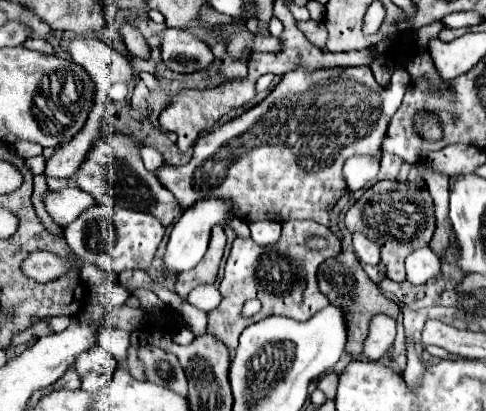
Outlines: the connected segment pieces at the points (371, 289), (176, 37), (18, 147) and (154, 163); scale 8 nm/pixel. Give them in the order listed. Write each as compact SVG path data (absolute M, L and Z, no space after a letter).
M344 250L342 254L328 258L326 262L322 262L322 266L318 268L318 282L320 282L320 292L338 308L342 308L344 318L346 318L346 330L348 330L348 342L346 342L346 352L352 358L360 358L362 350L364 350L364 340L368 338L368 330L370 330L370 320L376 314L386 314L390 318L396 318L400 312L400 306L396 302L392 302L390 298L386 298L386 294L382 294L382 290L368 278L368 274L362 270L358 258L354 256L354 252Z
M166 28L162 32L162 60L176 74L192 74L208 70L214 64L214 54L204 40L188 30Z
M18 141L13 145L12 152L22 159L28 159L42 154L43 148L34 142Z
M144 146L144 148L140 150L140 156L142 156L142 162L144 162L144 166L146 166L150 172L154 172L158 166L162 166L162 164L164 164L164 160L162 160L162 154L160 154L158 150L154 150L154 148L148 148L148 146Z

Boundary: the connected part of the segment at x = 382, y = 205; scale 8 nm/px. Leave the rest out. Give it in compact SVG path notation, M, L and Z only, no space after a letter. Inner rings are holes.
M380 180L380 184L368 188L354 202L354 206L346 212L344 224L352 234L360 232L366 238L376 240L382 252L382 262L388 266L388 278L394 282L402 282L406 256L418 248L428 246L432 240L432 234L436 230L434 202L426 188L418 186L416 182Z

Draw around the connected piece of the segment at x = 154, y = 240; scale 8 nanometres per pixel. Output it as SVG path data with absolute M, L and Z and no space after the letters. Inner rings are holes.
M94 204L90 210L84 210L80 218L76 218L70 226L64 228L64 238L78 256L78 268L90 262L112 274L120 274L124 270L134 270L134 268L146 270L154 258L158 244L162 242L162 236L164 236L164 226L152 214L120 206L100 206L100 204Z

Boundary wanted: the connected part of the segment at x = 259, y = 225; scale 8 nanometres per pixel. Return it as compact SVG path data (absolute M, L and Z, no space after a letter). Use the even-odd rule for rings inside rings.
M258 220L248 224L252 232L252 240L262 246L274 246L280 238L282 226L274 220Z

